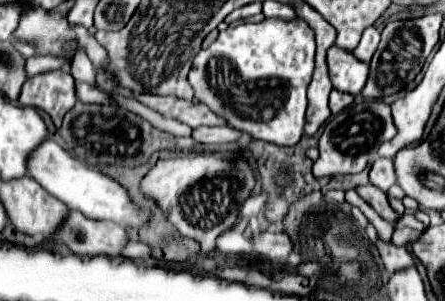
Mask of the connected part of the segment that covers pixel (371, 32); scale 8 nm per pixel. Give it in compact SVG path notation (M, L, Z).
M368 27L364 33L362 33L362 39L358 43L358 47L354 49L354 55L360 59L360 61L370 61L376 47L380 43L380 31L376 27Z

